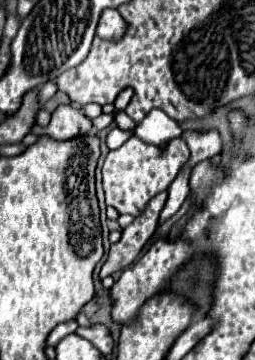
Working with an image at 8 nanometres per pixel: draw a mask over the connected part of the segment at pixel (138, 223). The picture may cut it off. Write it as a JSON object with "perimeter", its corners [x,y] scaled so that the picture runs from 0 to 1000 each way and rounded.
{"perimeter":[[[655,533],[616,539],[569,572],[569,583],[482,639],[475,667],[459,678],[435,678],[420,728],[396,744],[396,772],[435,767],[467,750],[490,750],[506,733],[529,728],[529,717],[545,711],[545,700],[561,694],[561,683],[600,656],[600,644],[624,622],[624,594],[647,572],[647,556],[655,556]]]}

